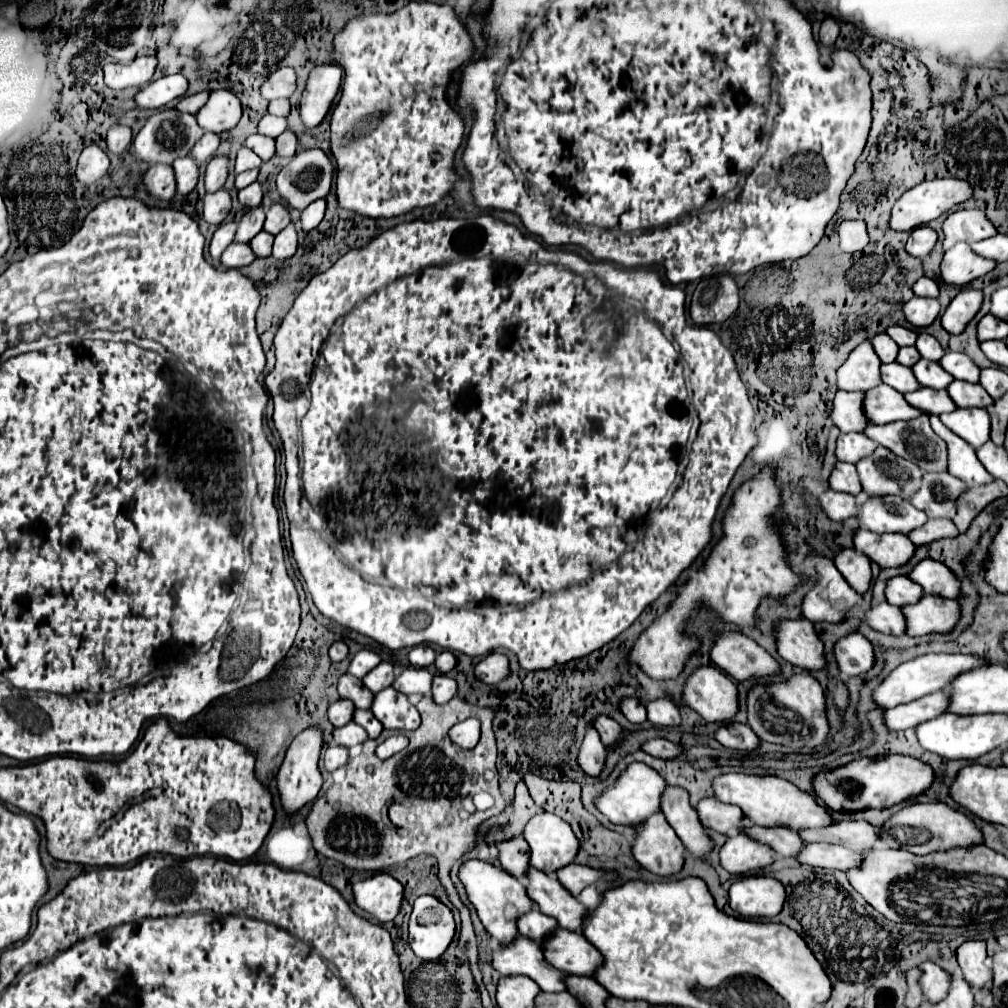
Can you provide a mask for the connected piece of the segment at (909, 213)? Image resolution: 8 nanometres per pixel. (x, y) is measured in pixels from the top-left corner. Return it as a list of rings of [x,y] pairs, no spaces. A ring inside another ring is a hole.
[[[934,179],[934,181],[924,181],[918,187],[906,191],[892,207],[892,217],[890,217],[890,227],[894,231],[912,231],[920,225],[930,223],[932,219],[938,219],[946,211],[950,211],[954,205],[964,203],[970,199],[970,183],[964,179]]]

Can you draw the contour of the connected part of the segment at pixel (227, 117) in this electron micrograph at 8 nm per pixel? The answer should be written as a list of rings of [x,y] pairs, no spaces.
[[[218,89],[210,93],[208,103],[196,113],[198,125],[212,133],[222,133],[234,129],[242,117],[240,99],[226,89]]]

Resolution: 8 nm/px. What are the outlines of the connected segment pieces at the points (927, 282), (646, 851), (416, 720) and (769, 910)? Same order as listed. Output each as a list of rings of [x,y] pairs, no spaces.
[[[922,277],[916,281],[914,285],[914,293],[918,297],[938,297],[938,283],[934,279],[928,279],[928,277]]]
[[[656,813],[638,825],[634,857],[654,875],[670,877],[680,873],[684,865],[684,845],[662,813]]]
[[[392,687],[376,693],[372,713],[386,729],[408,731],[420,725],[420,713],[416,707],[408,701],[406,695],[394,691]]]
[[[744,877],[728,889],[730,907],[744,919],[774,917],[782,911],[786,891],[774,877]]]

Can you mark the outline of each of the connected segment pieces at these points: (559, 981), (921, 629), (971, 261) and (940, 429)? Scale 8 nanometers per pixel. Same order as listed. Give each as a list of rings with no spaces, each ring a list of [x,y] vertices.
[[[518,935],[508,947],[494,949],[492,965],[500,975],[524,975],[540,985],[542,991],[566,991],[566,973],[546,963],[542,945]]]
[[[924,595],[920,603],[902,607],[906,615],[910,637],[922,637],[932,633],[950,633],[960,621],[960,603],[944,597]]]
[[[956,243],[950,251],[944,253],[940,269],[942,269],[942,279],[946,283],[964,287],[964,285],[972,283],[974,279],[990,273],[996,265],[998,265],[996,261],[990,261],[990,259],[976,255],[970,249],[970,245]]]
[[[930,415],[932,429],[936,431],[938,437],[942,437],[948,445],[948,463],[950,463],[950,473],[972,487],[980,487],[982,483],[992,483],[994,477],[982,467],[982,463],[976,457],[976,451],[956,433],[952,433],[940,419],[938,415]]]

